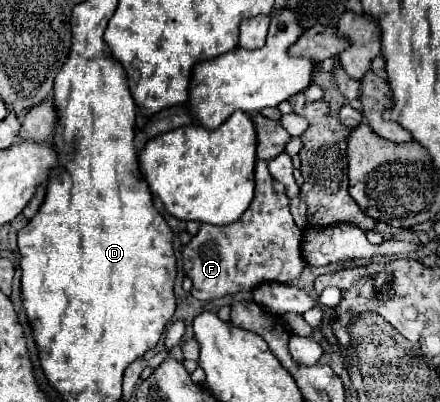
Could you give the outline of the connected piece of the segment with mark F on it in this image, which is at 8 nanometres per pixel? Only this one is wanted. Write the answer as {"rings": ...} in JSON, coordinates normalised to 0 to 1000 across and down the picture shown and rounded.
{"rings":[[[600,398],[582,403],[582,483],[568,517],[527,557],[459,557],[455,577],[414,612],[423,687],[441,701],[436,731],[450,746],[486,746],[550,721],[573,721],[595,701],[673,697],[695,652],[682,637],[686,572],[668,557],[655,493],[618,463],[618,438]]]}

